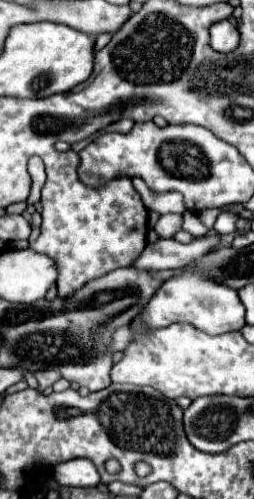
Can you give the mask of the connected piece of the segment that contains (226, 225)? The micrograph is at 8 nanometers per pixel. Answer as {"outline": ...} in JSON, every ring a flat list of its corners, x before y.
{"outline":[[221,213,221,215,217,217,213,229,215,229,219,235,223,235,223,233,235,233,235,219,237,219,237,215,233,215,233,213]]}

